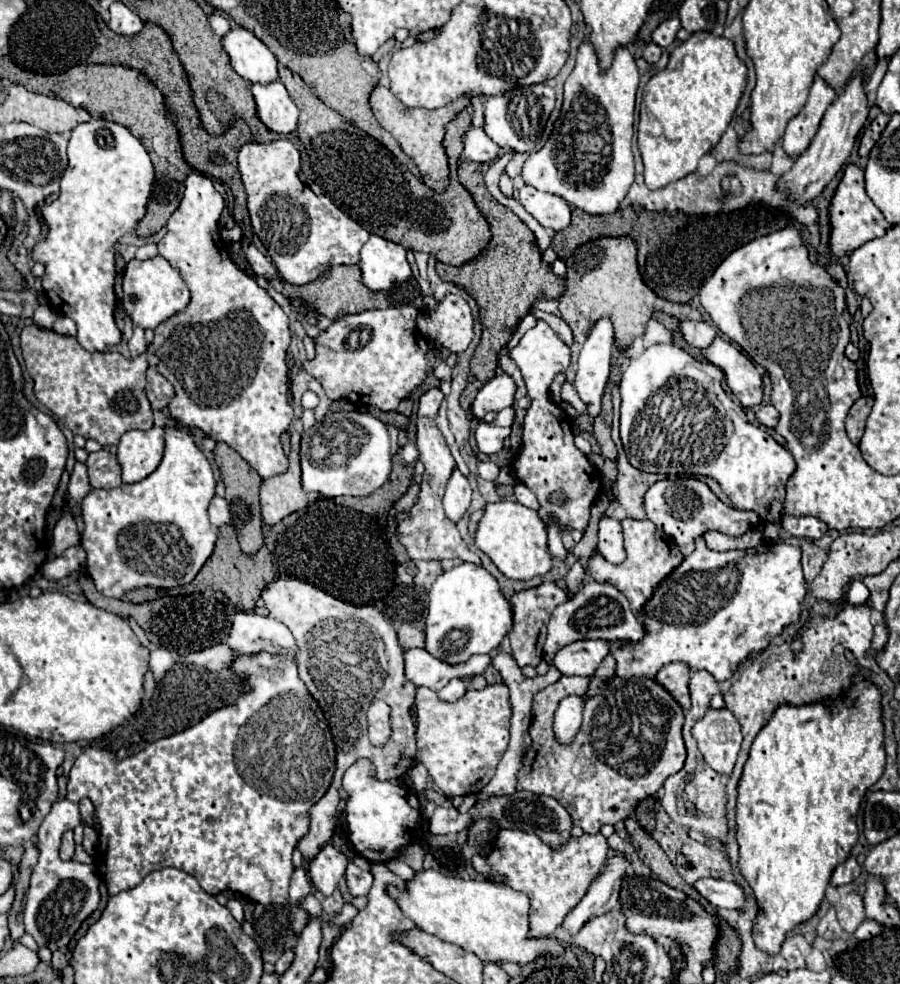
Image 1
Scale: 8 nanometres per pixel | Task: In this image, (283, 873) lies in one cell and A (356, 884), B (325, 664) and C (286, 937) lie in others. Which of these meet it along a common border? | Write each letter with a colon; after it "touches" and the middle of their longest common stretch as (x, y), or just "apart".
A: apart
B: touches (333, 741)
C: touches (271, 904)

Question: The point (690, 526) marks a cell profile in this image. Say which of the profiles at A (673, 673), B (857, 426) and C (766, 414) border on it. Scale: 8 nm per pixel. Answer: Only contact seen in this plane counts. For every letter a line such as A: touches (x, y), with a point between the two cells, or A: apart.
A: apart
B: apart
C: apart

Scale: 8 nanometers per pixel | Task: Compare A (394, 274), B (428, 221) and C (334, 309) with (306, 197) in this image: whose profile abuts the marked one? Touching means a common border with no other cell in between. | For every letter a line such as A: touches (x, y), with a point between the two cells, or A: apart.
A: touches (360, 249)
B: touches (347, 214)
C: touches (320, 275)

